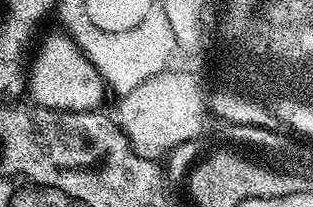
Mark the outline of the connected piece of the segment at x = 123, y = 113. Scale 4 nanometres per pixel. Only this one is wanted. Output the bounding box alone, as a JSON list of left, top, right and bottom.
[113,69,209,160]

